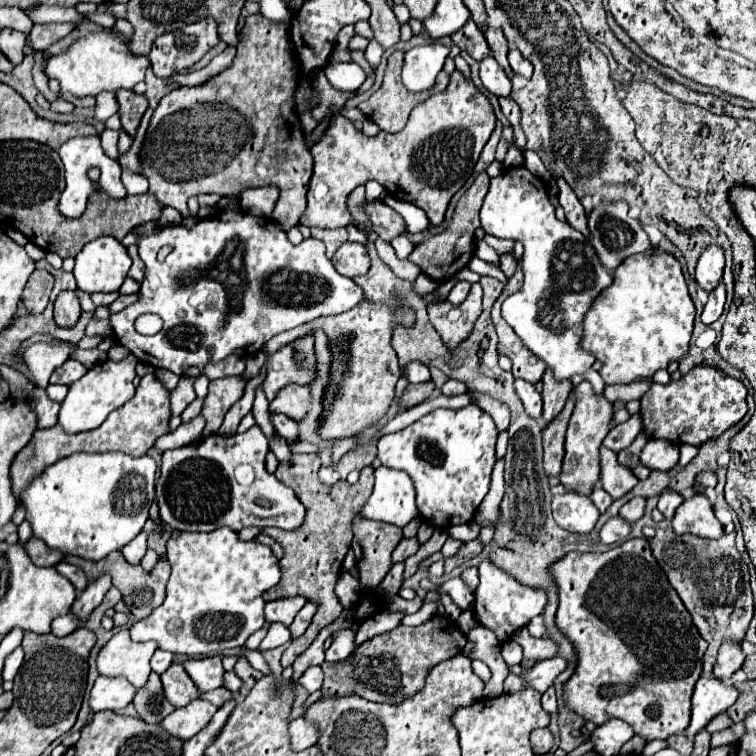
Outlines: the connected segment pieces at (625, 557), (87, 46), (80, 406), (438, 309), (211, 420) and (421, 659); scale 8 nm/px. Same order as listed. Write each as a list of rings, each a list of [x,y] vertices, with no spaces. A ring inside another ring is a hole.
[[[633,538],[601,554],[573,552],[561,562],[553,564],[551,574],[559,586],[559,610],[555,618],[557,626],[575,644],[579,656],[577,670],[565,684],[567,706],[593,724],[619,718],[647,742],[657,738],[667,740],[673,734],[681,734],[691,720],[691,694],[701,676],[701,662],[707,642],[699,638],[689,612],[677,598],[673,586],[669,586],[665,580],[663,570],[657,566],[649,550],[649,542],[645,538]],[[643,672],[671,672],[687,676],[655,680]]]
[[[93,32],[77,38],[67,50],[49,58],[47,76],[59,80],[61,92],[71,92],[73,96],[97,96],[105,90],[133,88],[137,82],[143,82],[145,70],[149,68],[149,58],[131,54],[123,36]]]
[[[129,354],[121,362],[107,360],[107,362],[93,366],[81,380],[73,382],[69,386],[65,400],[61,402],[59,426],[69,434],[99,428],[113,410],[123,406],[123,402],[127,402],[135,394],[135,386],[133,386],[133,378],[137,376],[135,364],[137,364],[137,358],[133,354]]]
[[[473,284],[467,300],[459,306],[453,306],[451,302],[429,304],[429,320],[439,336],[445,336],[445,346],[449,350],[457,348],[463,340],[469,338],[475,320],[481,314],[481,296],[481,286]]]
[[[241,376],[221,378],[209,384],[209,394],[205,398],[205,406],[201,412],[207,420],[203,436],[209,436],[219,430],[227,410],[243,396],[243,390],[245,390],[245,382],[241,380]]]
[[[431,618],[429,622],[411,628],[411,626],[397,626],[387,634],[379,634],[365,644],[357,646],[357,650],[343,662],[331,664],[323,662],[323,696],[347,696],[357,694],[361,698],[373,702],[387,702],[399,704],[405,698],[413,696],[425,684],[427,670],[437,666],[443,660],[449,660],[461,652],[461,646],[467,644],[467,638],[459,632],[457,624],[449,622],[449,618]]]

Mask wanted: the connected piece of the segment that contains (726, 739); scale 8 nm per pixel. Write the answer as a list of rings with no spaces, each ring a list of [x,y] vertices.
[[[743,722],[733,724],[733,726],[729,726],[729,728],[721,730],[721,732],[711,734],[711,746],[717,748],[717,746],[723,746],[723,744],[733,744],[733,742],[737,742],[743,734],[745,734],[745,726],[743,726]]]

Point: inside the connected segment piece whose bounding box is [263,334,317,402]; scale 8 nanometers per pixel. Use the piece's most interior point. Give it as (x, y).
(295, 363)

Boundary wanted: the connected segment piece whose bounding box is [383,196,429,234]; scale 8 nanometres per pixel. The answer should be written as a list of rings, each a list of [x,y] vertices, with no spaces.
[[[385,196],[383,202],[403,218],[407,232],[415,234],[415,232],[423,232],[425,228],[429,228],[429,220],[425,218],[425,212],[417,210],[417,206],[409,206],[407,202],[395,200],[393,196]]]

